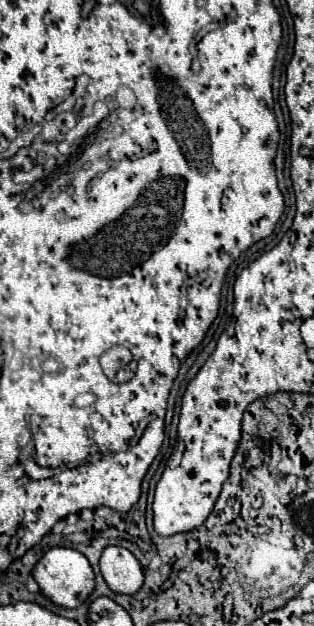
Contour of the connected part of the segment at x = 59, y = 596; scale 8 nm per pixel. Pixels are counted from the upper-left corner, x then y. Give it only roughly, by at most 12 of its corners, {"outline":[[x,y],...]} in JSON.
{"outline":[[53,546],[33,568],[41,592],[77,608],[95,588],[75,548]]}

